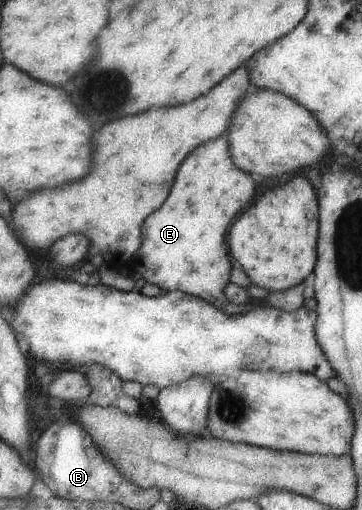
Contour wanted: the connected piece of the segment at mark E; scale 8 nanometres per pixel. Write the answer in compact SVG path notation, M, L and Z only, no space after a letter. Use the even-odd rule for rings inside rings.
M224 135L205 141L184 156L184 163L177 167L168 195L158 209L149 213L140 226L140 245L135 251L135 265L140 269L136 275L145 283L152 283L166 292L181 291L216 307L224 307L224 288L230 283L230 257L226 249L226 229L240 209L254 197L254 183L250 175L236 169L228 157L228 142Z

